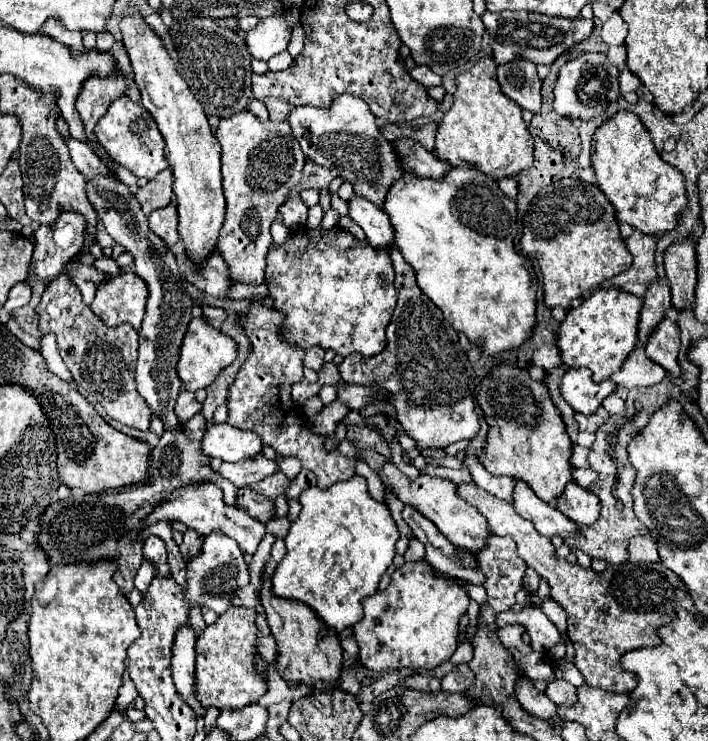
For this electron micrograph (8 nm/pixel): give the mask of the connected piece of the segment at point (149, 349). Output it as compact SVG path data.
M95 176L89 178L85 184L85 192L89 202L93 204L99 220L105 224L107 234L123 246L127 252L135 258L135 274L139 274L149 288L147 298L147 312L139 330L139 358L135 366L135 378L137 378L137 390L149 404L151 412L157 414L167 430L181 428L173 406L181 392L181 380L177 376L177 362L181 354L183 336L187 332L189 320L191 320L191 308L193 300L185 292L181 272L177 266L175 254L167 248L167 244L155 236L149 228L147 216L141 210L141 204L137 202L135 194L115 176Z

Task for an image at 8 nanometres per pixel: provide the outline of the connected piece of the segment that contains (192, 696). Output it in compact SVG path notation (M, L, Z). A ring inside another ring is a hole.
M191 626L177 632L177 644L173 644L173 682L177 694L203 716L205 708L197 700L197 682L195 682L195 634Z

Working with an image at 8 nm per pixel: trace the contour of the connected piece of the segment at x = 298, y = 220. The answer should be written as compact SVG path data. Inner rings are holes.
M299 196L287 198L287 202L279 208L279 212L283 216L283 224L289 230L303 228L305 222L307 222L307 206L305 206L305 202Z

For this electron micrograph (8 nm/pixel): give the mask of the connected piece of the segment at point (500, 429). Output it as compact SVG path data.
M499 364L481 382L477 402L489 424L487 446L481 458L485 470L493 476L523 480L543 502L555 502L573 480L573 442L545 384L531 380L527 370L519 370L511 364Z

